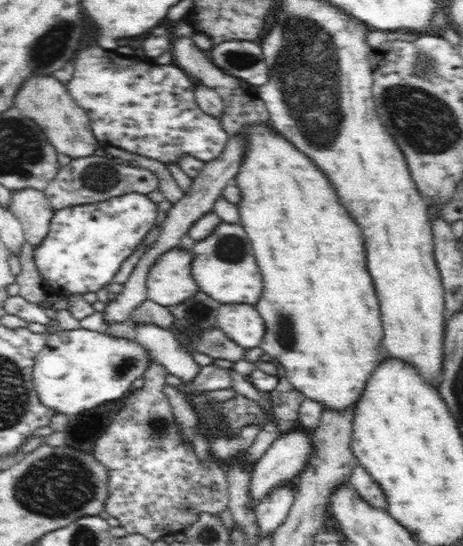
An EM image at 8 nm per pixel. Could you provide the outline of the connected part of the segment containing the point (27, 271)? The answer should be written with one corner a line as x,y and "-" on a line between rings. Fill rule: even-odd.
28,242
21,245
19,255
17,255
20,262
20,275
16,275
16,284
20,286
20,296
37,304
40,300
44,300
48,294
42,288
42,278
34,265
32,249
33,245

